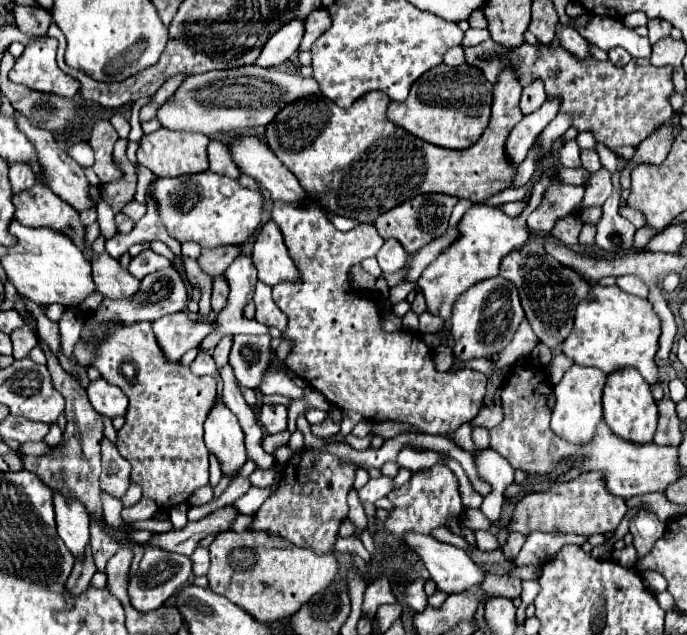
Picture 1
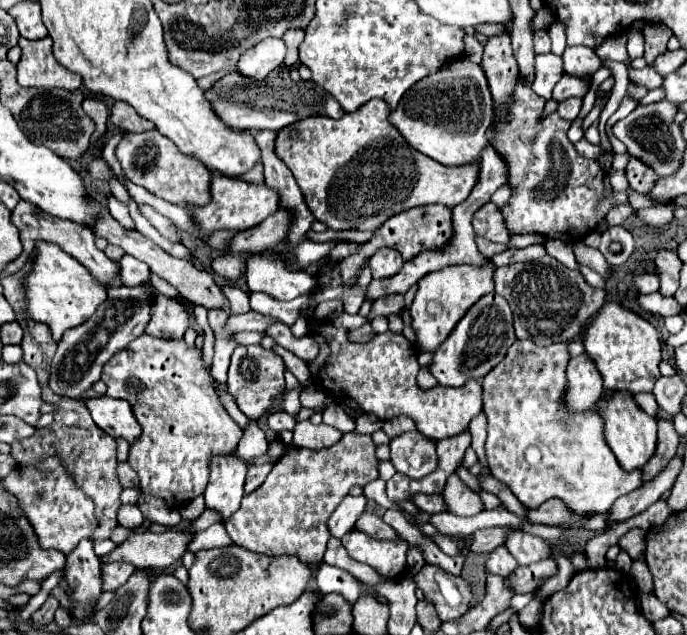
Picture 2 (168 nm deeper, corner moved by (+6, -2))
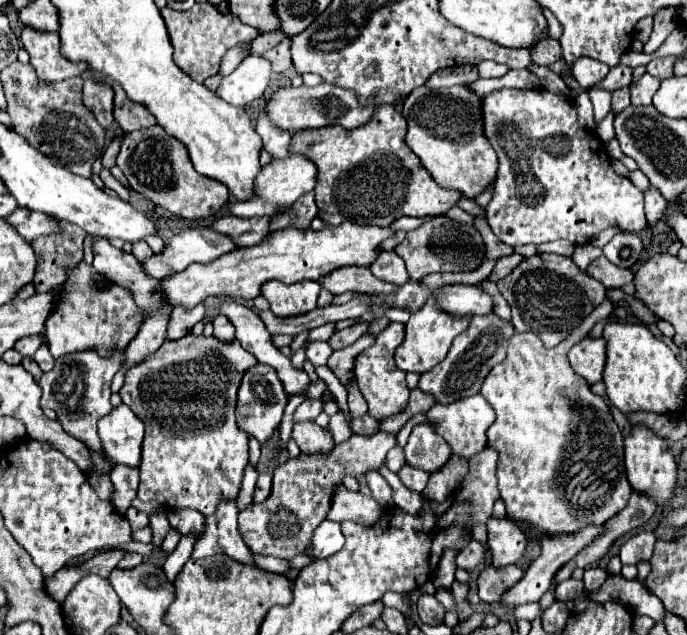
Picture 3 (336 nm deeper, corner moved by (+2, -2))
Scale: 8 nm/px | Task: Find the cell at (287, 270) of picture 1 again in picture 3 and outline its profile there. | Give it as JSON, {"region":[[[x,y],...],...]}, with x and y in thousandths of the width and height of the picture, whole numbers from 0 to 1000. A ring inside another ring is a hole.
{"region":[[[392,443],[383,449],[383,468],[392,474],[392,487],[403,499],[432,499],[461,483],[467,449],[461,443],[441,443],[429,449],[412,449]]]}

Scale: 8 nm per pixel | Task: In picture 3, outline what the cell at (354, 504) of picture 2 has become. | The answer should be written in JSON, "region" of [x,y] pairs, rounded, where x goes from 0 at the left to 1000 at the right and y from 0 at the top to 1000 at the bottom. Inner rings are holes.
{"region":[[[470,820],[464,833],[459,833],[444,871],[456,880],[476,880],[479,874],[491,871],[499,861],[499,839],[493,833],[493,824]]]}

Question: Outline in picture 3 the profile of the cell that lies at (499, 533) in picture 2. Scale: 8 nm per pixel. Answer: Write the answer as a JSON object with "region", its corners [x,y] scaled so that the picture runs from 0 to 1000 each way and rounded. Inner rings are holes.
{"region":[[[686,852],[686,858],[680,858],[680,865],[671,865],[662,877],[662,893],[665,896],[677,896],[686,899],[689,893],[694,893],[697,887],[703,887],[706,877],[706,865],[703,858],[697,858],[694,852]]]}

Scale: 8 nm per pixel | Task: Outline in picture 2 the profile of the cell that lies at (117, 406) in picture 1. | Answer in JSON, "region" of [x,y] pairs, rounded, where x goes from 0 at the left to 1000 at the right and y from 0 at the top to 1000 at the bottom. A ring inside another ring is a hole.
{"region":[[[130,625],[127,644],[135,663],[156,679],[162,688],[182,688],[188,698],[202,685],[202,666],[182,628],[162,628],[150,625]]]}

